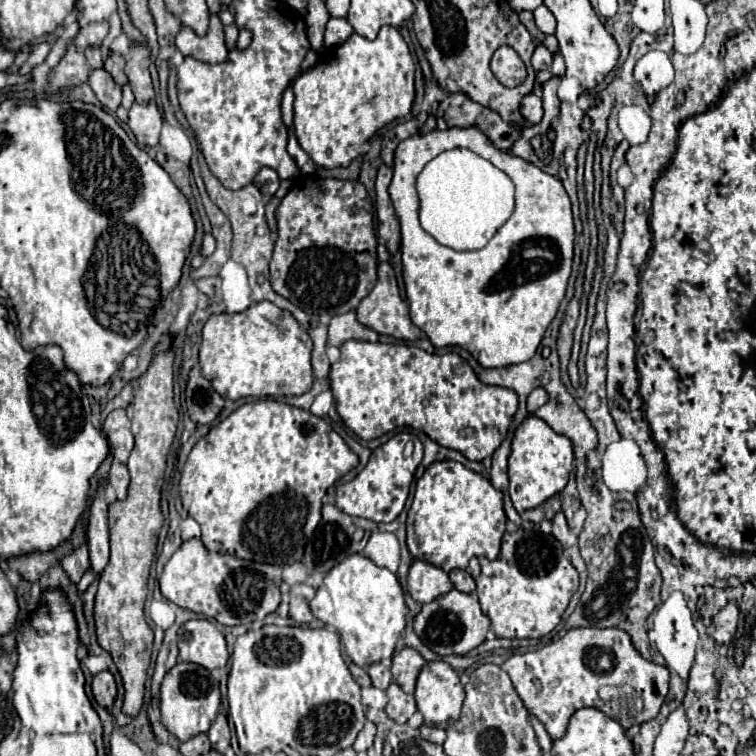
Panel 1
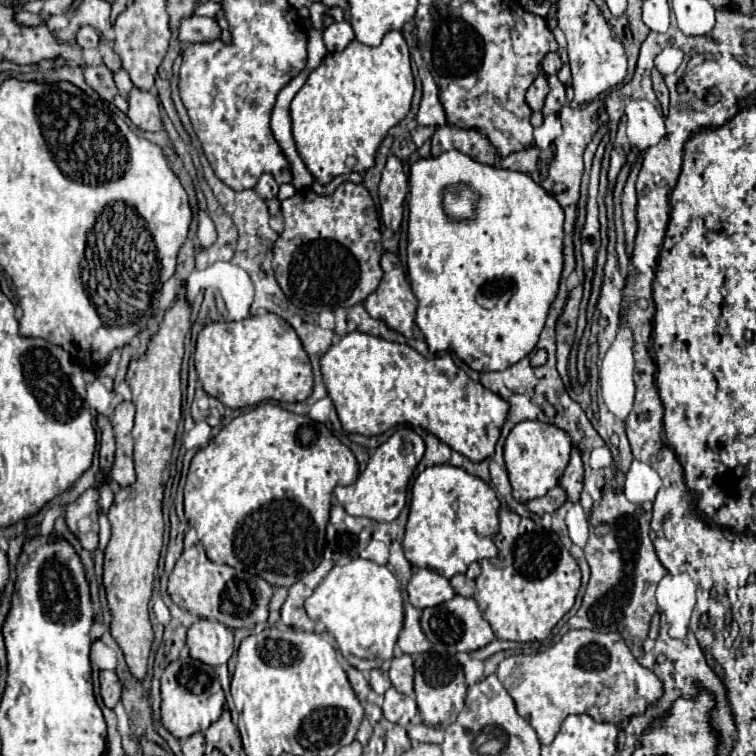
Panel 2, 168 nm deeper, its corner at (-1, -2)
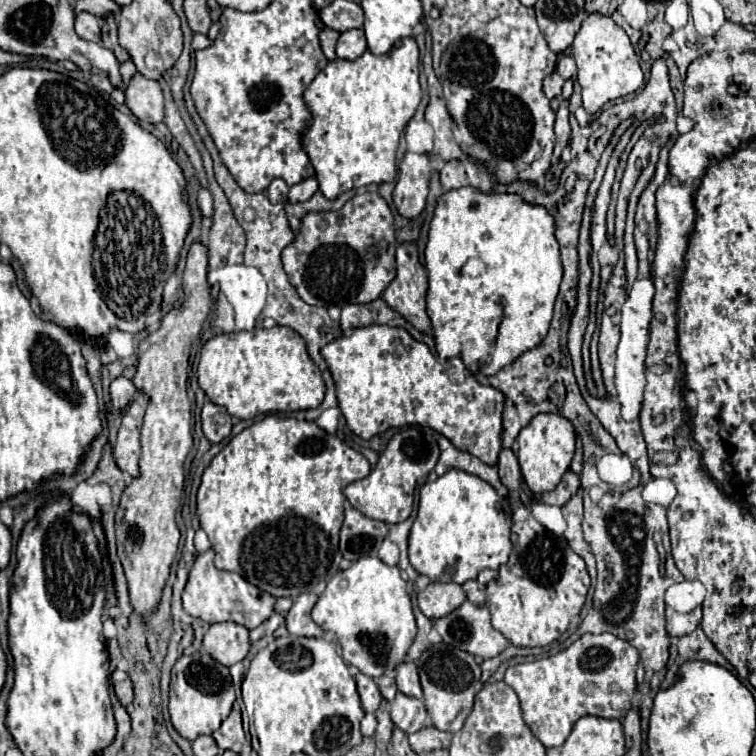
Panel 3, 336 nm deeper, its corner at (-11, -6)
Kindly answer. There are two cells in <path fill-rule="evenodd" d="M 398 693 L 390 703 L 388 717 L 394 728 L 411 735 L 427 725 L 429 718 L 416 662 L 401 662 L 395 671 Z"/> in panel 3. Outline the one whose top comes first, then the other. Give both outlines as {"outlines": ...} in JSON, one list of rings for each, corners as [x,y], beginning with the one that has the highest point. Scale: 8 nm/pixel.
{"outlines":[[[[401,662],[395,671],[398,692],[424,700],[424,693],[420,685],[420,677],[416,662]]],[[[398,692],[386,706],[391,711],[388,717],[393,722],[394,728],[402,729],[407,736],[419,732],[429,721],[424,700],[408,697],[404,693]]]]}

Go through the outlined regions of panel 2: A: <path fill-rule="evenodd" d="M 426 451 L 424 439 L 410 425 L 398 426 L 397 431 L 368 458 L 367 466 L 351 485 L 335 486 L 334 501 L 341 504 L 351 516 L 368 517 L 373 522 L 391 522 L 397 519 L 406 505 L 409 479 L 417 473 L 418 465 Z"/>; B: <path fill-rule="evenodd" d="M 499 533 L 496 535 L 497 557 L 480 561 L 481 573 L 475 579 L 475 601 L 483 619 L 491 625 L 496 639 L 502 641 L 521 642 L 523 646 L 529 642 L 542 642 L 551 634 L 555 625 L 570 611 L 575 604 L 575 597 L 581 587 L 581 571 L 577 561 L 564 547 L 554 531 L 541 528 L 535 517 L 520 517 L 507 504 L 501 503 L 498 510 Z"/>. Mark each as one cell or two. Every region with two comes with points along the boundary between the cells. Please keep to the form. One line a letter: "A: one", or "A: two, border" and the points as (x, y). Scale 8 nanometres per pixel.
A: one
B: one

